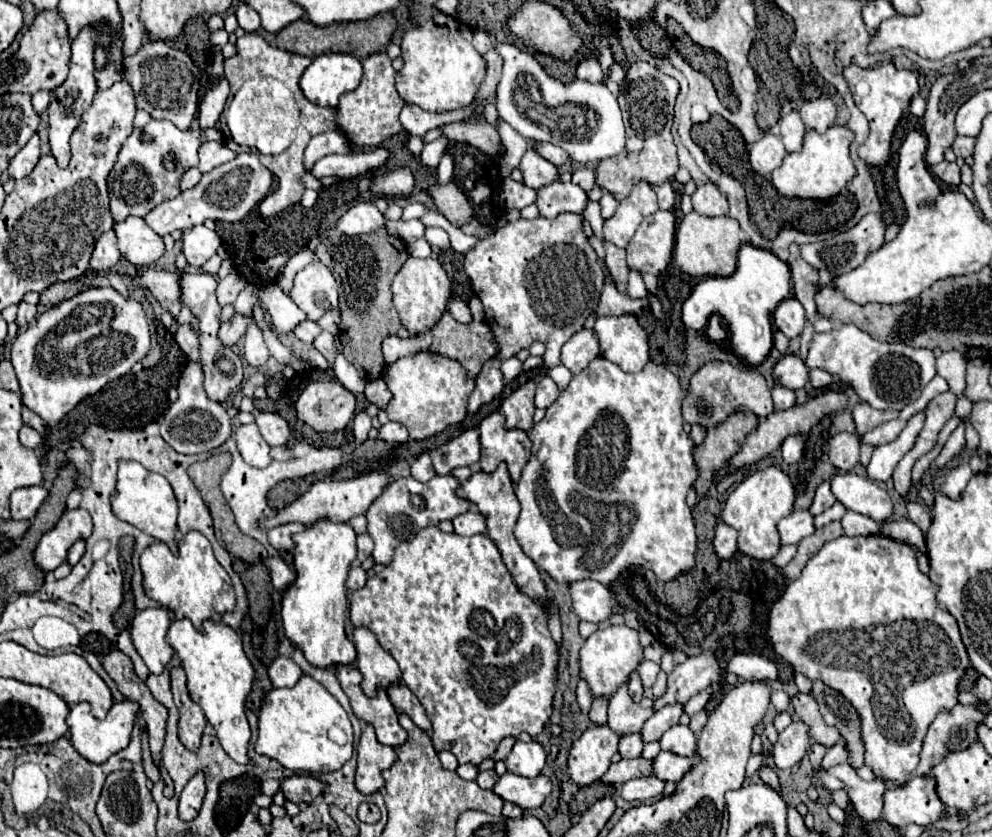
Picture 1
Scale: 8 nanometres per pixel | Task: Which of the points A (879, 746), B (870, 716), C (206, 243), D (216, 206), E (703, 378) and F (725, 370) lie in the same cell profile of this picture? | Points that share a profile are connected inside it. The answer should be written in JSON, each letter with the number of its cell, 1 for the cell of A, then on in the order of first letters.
{"A":1,"B":1,"C":2,"D":3,"E":4,"F":4}

